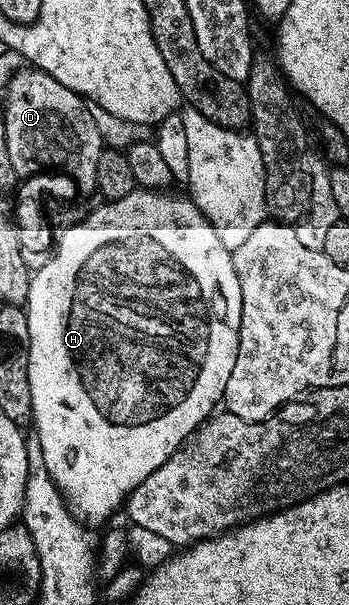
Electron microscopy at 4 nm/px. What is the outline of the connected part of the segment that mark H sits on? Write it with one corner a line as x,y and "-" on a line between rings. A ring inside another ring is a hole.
134,187
131,194
127,194
118,200
110,200
102,205
101,208
94,208
85,221
79,222
70,229
62,231
59,238
61,241
57,244
57,249
52,249
52,256
47,266
43,266
38,272
32,273
30,282
29,299
25,301
23,307
25,309
25,317
27,318
27,330
29,331
29,361
27,362
27,382
31,382
31,406
33,407
32,427
35,429
35,435
42,447
43,459
46,462
47,470
50,472
51,478
54,480
55,486
58,487
69,506
70,511
82,522
90,526
100,526
117,507
124,505
128,501
129,495
135,490
135,486
139,486
139,482
143,482
143,478
147,478
151,474
155,474
155,470
159,470
159,466
163,466
163,462
167,462
167,458
171,458
171,454
175,454
177,449
185,443
187,437
198,428
199,425
205,423
210,416
214,415
215,409
222,403
225,391
227,390
227,378
231,378
231,370
234,369
236,352
239,350
239,342
241,341
241,291
239,290
239,274
235,274
235,262
230,248
223,246
222,239
215,232
215,226
211,226
211,222
207,222
207,218
202,212
193,205
192,199
188,195
172,196
169,190
154,190
151,188

